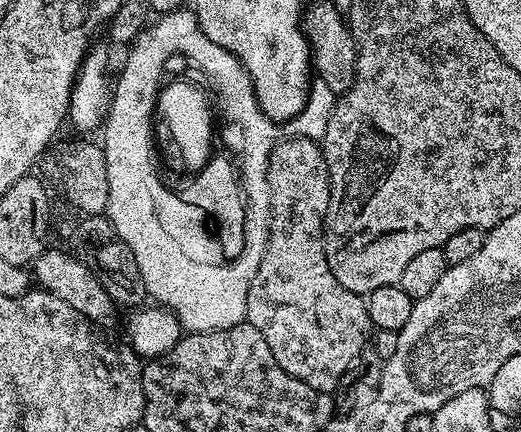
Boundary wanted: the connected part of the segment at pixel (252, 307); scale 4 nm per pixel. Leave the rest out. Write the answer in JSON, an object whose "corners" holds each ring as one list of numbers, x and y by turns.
{"corners":[[294,135,291,138,291,141,279,140,274,148,270,150,270,156,266,163,266,177,270,181,270,235,266,239,266,250,260,259,260,267,256,267,256,275,252,279,252,287,248,287,246,321,252,327,256,327,256,331,260,331,260,335,264,335,268,347,272,347,272,355,276,355,276,363,280,367,284,367,284,371,288,371,288,375,300,379,300,383,308,383,308,387,316,387,316,391,333,394,341,386,342,378,354,366,354,361,362,354,363,349,367,348,368,342,372,337,372,326,368,315,368,307,366,306,366,297,361,293,348,291,348,287,340,287,340,283,336,283,336,275,332,275,332,267,328,267,324,240,324,222,326,208,330,206,330,176,328,175,328,163,322,154,322,146,312,137]]}

